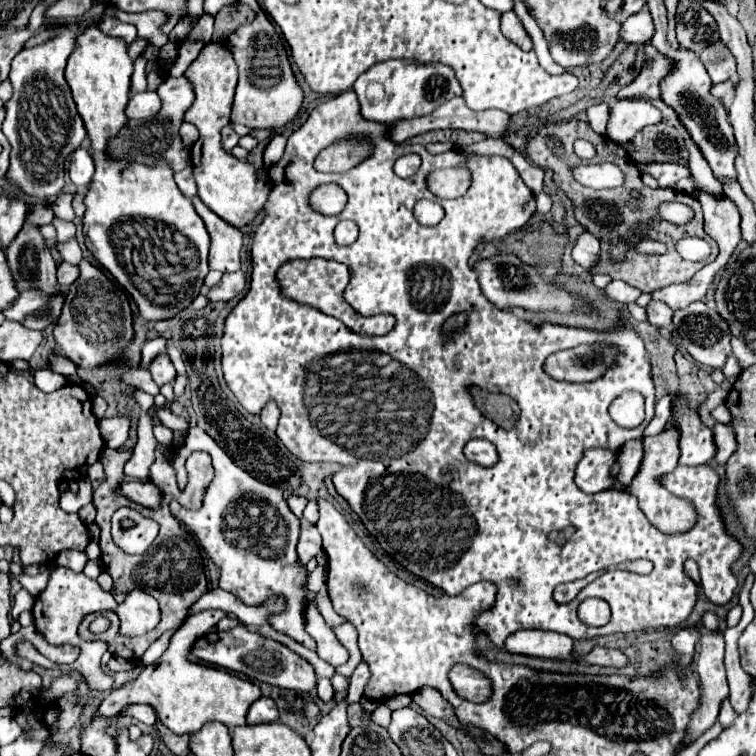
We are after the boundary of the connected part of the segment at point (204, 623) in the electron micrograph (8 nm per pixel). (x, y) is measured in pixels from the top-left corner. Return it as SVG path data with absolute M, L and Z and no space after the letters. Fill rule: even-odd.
M205 610L187 618L171 638L171 644L163 656L142 670L137 680L111 690L111 694L99 704L97 712L101 716L117 716L129 704L149 704L159 714L161 722L175 734L195 734L207 722L221 722L229 728L243 726L249 706L261 698L259 686L225 670L201 666L189 660L189 652L197 636L209 632L223 616L225 612L221 610Z

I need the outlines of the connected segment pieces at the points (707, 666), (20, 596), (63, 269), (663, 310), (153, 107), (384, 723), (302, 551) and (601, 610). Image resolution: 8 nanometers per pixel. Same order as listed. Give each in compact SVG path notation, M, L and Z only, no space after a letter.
M721 632L701 634L701 648L695 658L695 670L701 676L701 708L695 712L691 726L687 728L687 742L697 740L707 728L713 726L719 714L723 698L729 694L725 666L723 666L725 642Z
M21 588L14 596L13 608L11 611L12 617L17 619L21 612L31 610L34 602L35 597L24 588Z
M63 262L59 268L57 268L57 280L61 286L69 286L71 282L75 282L79 278L79 268L77 266L71 266L67 262Z
M651 300L649 306L647 306L647 318L651 324L659 326L659 328L665 328L671 324L671 318L673 318L673 310L667 308L667 304L663 302L657 302L657 300Z
M149 90L133 94L127 104L127 116L131 120L147 120L155 116L155 112L159 110L161 110L161 98L157 96L157 92L149 92Z
M381 703L377 709L371 713L372 722L377 725L388 728L391 721L392 711L383 703Z
M311 526L311 528L307 528L307 530L301 530L299 544L297 544L299 564L305 568L307 562L309 562L311 558L315 558L319 552L321 552L321 536L319 536L317 528Z
M588 598L578 607L581 621L591 626L603 626L609 622L611 609L607 602L599 598Z

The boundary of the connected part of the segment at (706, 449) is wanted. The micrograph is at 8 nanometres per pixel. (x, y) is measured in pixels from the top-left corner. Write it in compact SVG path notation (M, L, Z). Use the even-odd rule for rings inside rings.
M677 410L677 424L681 430L681 458L679 464L701 466L713 460L717 454L717 446L713 440L713 432L695 416L695 410ZM683 412L683 414L681 414Z

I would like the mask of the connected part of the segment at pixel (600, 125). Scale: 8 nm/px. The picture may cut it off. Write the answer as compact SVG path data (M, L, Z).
M597 104L597 106L591 106L587 110L587 116L589 116L589 124L595 132L599 134L607 134L607 120L609 120L609 112L611 112L611 104Z

